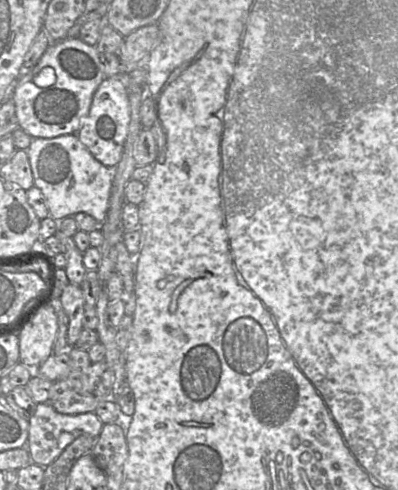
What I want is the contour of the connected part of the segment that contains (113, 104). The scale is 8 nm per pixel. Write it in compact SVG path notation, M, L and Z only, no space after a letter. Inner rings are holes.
M105 77L97 87L88 115L76 135L93 157L113 169L121 160L130 123L129 91L121 77Z

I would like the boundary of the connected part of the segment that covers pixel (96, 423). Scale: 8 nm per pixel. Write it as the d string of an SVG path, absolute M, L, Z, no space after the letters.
M49 402L37 403L29 419L29 435L26 444L31 462L44 468L47 467L79 436L90 435L98 438L103 425L95 412L68 415L57 412Z

